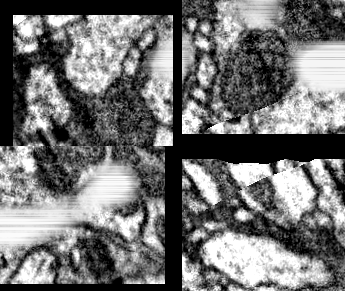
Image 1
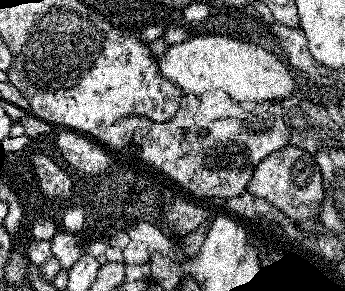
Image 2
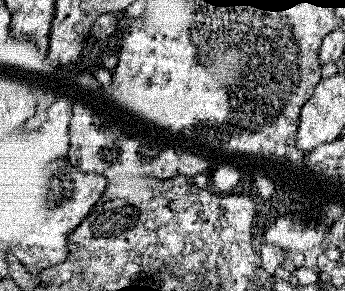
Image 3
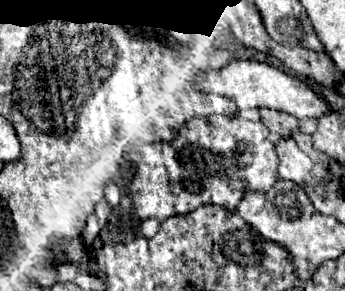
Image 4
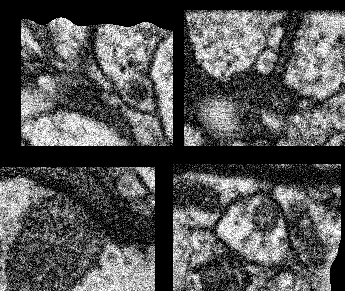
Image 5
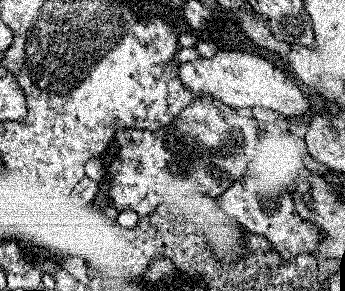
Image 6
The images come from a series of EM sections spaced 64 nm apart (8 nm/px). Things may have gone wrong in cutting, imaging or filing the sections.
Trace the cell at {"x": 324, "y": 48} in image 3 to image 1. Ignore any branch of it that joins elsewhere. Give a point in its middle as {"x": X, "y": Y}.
{"x": 207, "y": 69}

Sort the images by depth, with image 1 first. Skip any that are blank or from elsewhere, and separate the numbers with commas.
1, 2, 5, 6, 4, 3

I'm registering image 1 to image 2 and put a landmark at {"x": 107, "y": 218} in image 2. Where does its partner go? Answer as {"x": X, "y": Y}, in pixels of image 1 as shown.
{"x": 97, "y": 143}

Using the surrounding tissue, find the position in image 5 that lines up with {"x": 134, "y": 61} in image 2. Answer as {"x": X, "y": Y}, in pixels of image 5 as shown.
{"x": 120, "y": 281}

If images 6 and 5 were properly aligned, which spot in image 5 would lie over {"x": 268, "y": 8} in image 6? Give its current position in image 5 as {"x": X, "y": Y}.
{"x": 115, "y": 73}

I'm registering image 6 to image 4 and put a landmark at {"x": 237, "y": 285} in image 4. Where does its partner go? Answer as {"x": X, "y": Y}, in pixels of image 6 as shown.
{"x": 213, "y": 276}

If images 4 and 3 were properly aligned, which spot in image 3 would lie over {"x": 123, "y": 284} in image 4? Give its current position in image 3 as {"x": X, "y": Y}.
{"x": 233, "y": 240}

